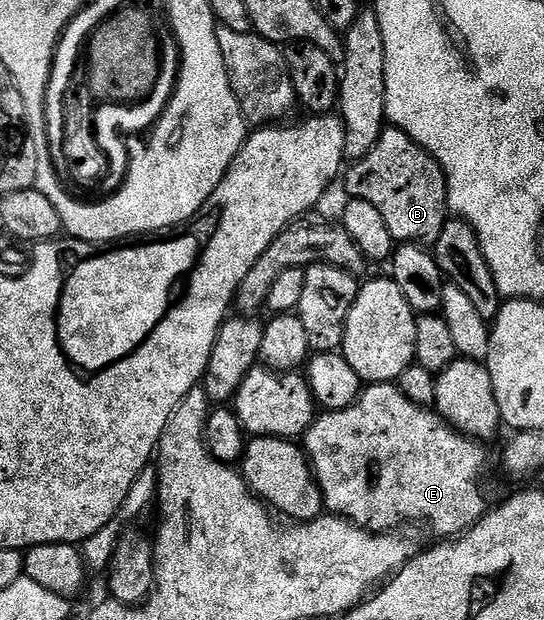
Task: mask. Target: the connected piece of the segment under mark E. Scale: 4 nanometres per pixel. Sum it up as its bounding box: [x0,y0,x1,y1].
[304,383,488,538]

